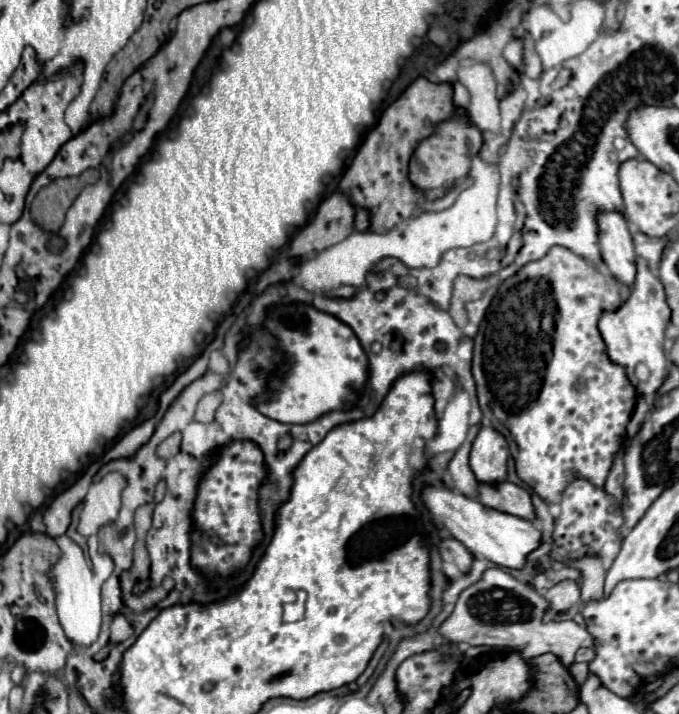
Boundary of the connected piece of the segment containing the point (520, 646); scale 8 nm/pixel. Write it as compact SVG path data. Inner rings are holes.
M490 568L484 572L482 580L466 588L450 618L440 626L440 632L450 642L464 642L470 646L492 646L492 648L512 648L524 658L536 658L542 654L554 654L566 668L574 664L574 654L578 648L592 648L592 636L586 628L566 620L566 622L542 622L544 608L548 602L534 590L534 586L518 582L502 568Z

